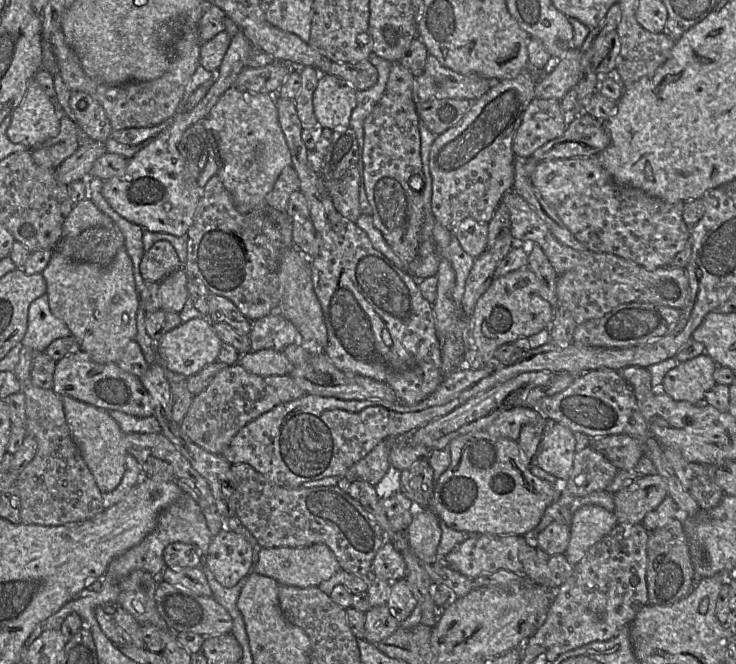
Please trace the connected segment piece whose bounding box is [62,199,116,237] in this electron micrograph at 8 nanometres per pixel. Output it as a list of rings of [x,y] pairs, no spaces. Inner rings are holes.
[[[90,200],[74,204],[62,227],[62,237],[74,237],[91,227],[111,228],[114,221]]]

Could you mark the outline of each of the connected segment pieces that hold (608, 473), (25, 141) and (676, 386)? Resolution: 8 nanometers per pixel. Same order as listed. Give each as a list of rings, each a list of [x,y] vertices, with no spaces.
[[[587,446],[575,453],[570,477],[563,483],[562,490],[577,497],[606,491],[617,471],[601,454]]]
[[[35,77],[28,83],[26,94],[21,103],[11,114],[11,123],[7,137],[12,143],[22,144],[28,149],[58,135],[59,119],[56,116],[51,100],[46,96]]]
[[[706,353],[680,362],[664,376],[663,392],[676,401],[703,403],[705,394],[716,384],[713,378],[716,367]]]

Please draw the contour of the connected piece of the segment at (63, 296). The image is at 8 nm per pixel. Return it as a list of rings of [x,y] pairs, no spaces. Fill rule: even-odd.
[[[125,245],[107,266],[77,262],[54,251],[42,275],[51,312],[68,326],[81,350],[94,362],[116,363],[128,342],[136,336],[136,315],[140,305],[133,264]]]

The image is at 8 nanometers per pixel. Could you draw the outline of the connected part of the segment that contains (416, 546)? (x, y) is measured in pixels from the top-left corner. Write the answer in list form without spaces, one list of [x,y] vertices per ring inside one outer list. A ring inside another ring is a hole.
[[[418,508],[407,529],[410,551],[421,563],[433,563],[441,539],[440,520],[429,508]]]

